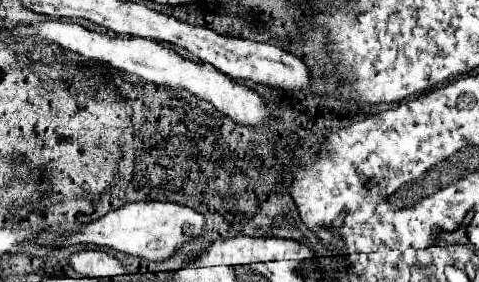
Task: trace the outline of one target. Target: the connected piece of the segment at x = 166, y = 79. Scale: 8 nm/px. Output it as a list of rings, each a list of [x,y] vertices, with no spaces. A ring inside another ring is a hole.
[[[44,21],[44,23],[38,23],[38,25],[18,27],[16,33],[54,41],[54,43],[62,45],[64,49],[80,53],[86,59],[98,59],[98,61],[110,63],[116,69],[134,73],[134,75],[142,77],[150,83],[170,85],[170,87],[176,87],[176,89],[188,89],[190,93],[210,101],[220,113],[224,113],[226,117],[230,117],[236,123],[258,125],[258,123],[268,123],[268,119],[270,119],[270,113],[266,109],[266,101],[256,91],[234,83],[228,75],[222,75],[220,71],[216,71],[208,63],[192,63],[188,59],[182,59],[180,55],[176,55],[174,51],[168,51],[166,47],[162,47],[160,43],[156,43],[152,39],[142,39],[142,37],[110,39],[106,35],[88,31],[78,23],[60,23],[60,21]]]

